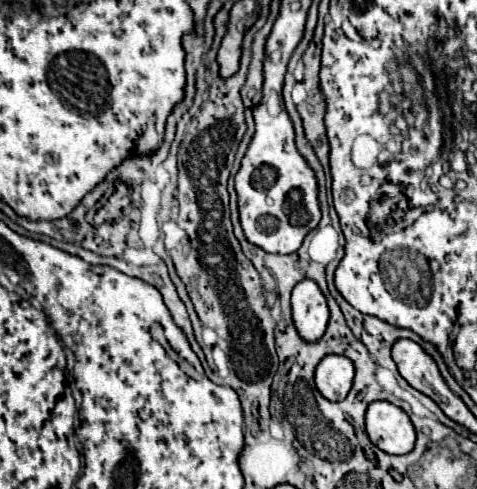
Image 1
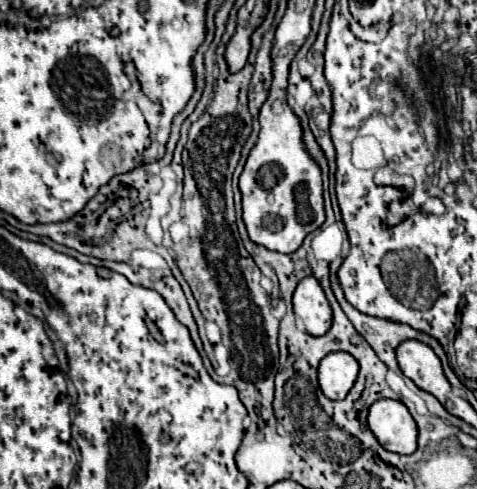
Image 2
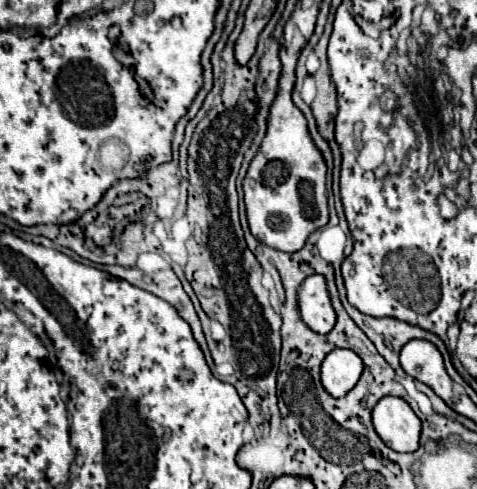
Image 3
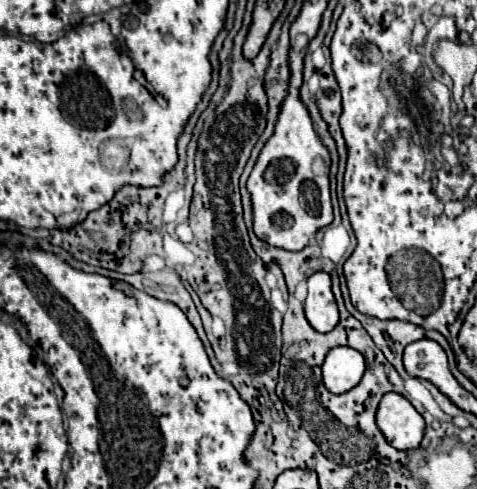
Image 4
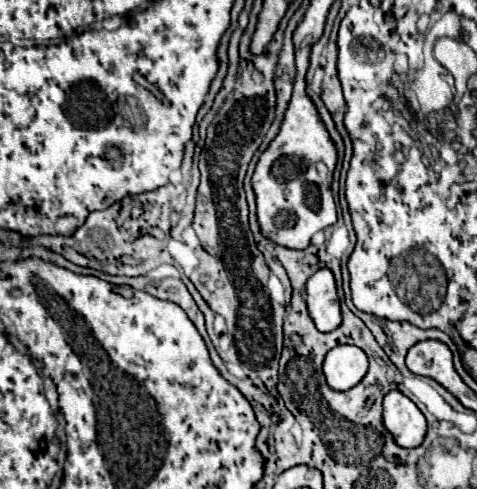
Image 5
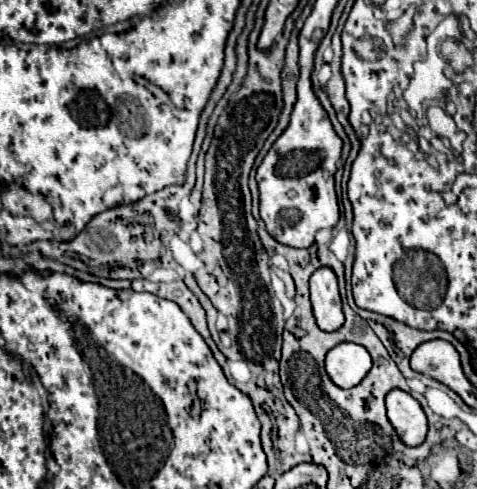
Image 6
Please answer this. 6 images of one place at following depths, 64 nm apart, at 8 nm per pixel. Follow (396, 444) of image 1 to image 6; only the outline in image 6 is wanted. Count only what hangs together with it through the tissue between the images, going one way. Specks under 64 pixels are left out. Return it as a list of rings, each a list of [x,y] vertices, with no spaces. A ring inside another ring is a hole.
[[[390,390],[386,396],[388,420],[406,446],[420,446],[428,432],[422,406],[404,390]]]

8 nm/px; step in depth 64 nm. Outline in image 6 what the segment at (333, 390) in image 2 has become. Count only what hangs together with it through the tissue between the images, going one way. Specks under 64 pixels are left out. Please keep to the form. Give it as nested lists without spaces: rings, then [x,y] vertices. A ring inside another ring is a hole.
[[[344,342],[326,354],[326,372],[338,388],[352,388],[368,374],[372,358],[360,344]]]

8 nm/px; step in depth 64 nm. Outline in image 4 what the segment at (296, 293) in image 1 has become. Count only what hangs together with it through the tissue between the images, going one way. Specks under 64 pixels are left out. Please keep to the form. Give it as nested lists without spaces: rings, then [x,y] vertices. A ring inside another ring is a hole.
[[[316,272],[308,278],[304,312],[316,332],[330,332],[338,324],[338,308],[330,290],[330,276],[326,272]]]

